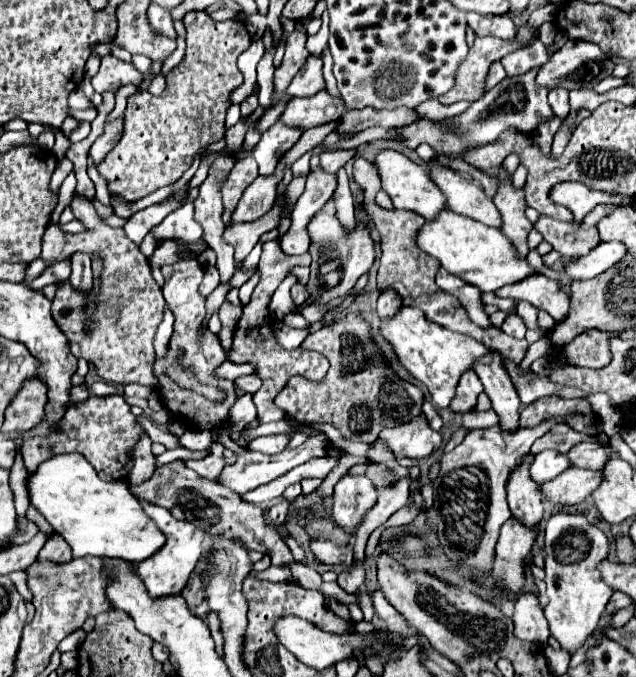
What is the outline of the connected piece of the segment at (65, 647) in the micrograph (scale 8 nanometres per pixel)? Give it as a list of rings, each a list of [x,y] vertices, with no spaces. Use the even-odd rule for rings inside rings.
[[[81,630],[81,632],[73,632],[73,636],[67,636],[59,646],[57,646],[57,650],[63,654],[63,652],[69,652],[69,650],[77,650],[79,648],[79,644],[85,640],[85,632]]]

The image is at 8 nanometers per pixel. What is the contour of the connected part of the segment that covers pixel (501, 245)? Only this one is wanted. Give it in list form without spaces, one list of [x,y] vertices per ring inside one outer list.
[[[451,210],[441,212],[437,222],[425,222],[417,236],[417,244],[427,254],[437,258],[443,268],[485,292],[495,292],[505,284],[515,284],[533,274],[539,274],[535,268],[527,264],[525,258],[519,258],[517,248],[501,230],[477,224],[475,220],[469,220]]]

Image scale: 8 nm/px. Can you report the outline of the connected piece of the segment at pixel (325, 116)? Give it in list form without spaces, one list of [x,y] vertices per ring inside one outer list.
[[[321,90],[315,96],[293,98],[279,120],[289,126],[307,130],[335,122],[343,116],[343,112],[345,112],[343,98],[333,98],[327,90]]]

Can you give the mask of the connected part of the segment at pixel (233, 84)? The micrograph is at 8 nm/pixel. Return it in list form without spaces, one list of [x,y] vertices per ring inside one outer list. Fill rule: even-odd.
[[[187,12],[187,54],[181,64],[177,64],[167,76],[167,88],[161,96],[151,96],[149,92],[139,92],[127,98],[125,110],[125,132],[121,142],[105,156],[99,164],[103,176],[129,176],[129,184],[119,184],[119,196],[125,200],[141,200],[143,196],[155,192],[157,188],[175,184],[183,172],[191,166],[195,154],[213,142],[219,142],[225,136],[225,112],[231,106],[231,92],[241,86],[243,74],[237,68],[237,58],[251,44],[251,36],[241,20],[215,22],[205,12]]]

